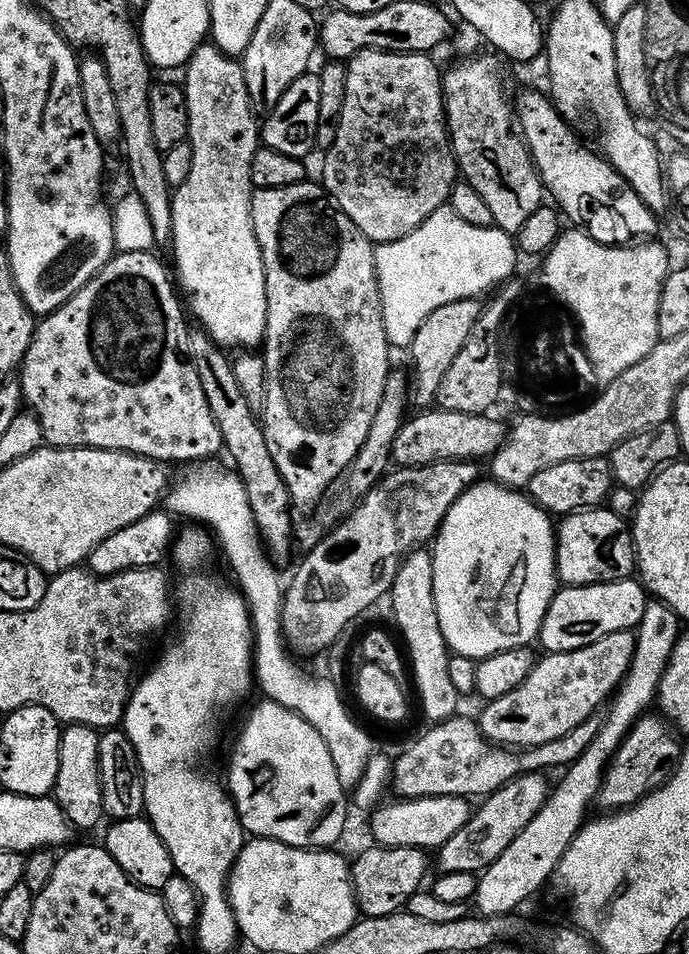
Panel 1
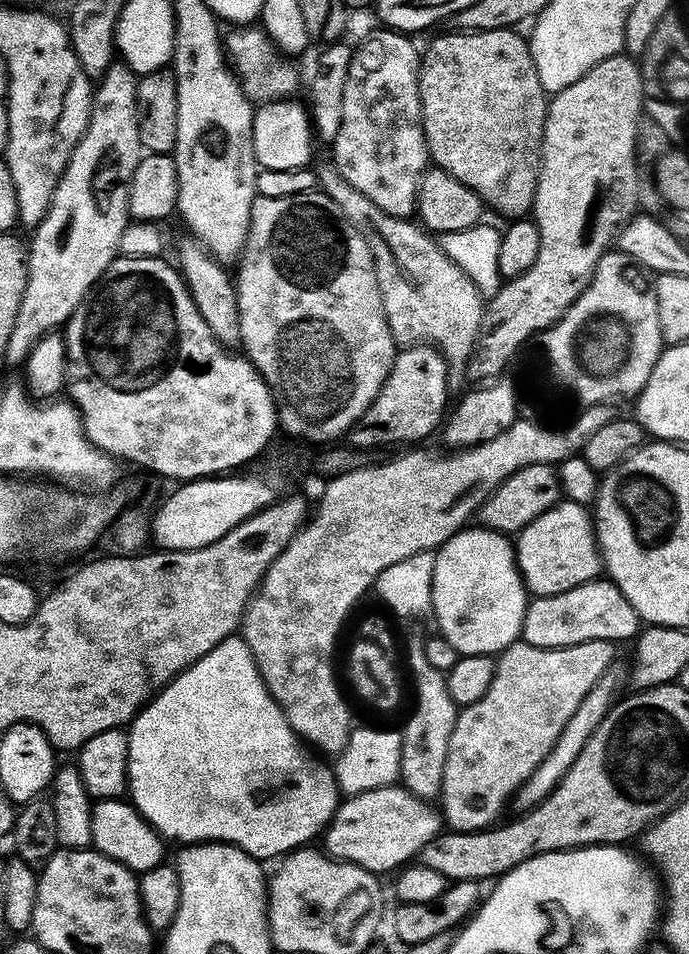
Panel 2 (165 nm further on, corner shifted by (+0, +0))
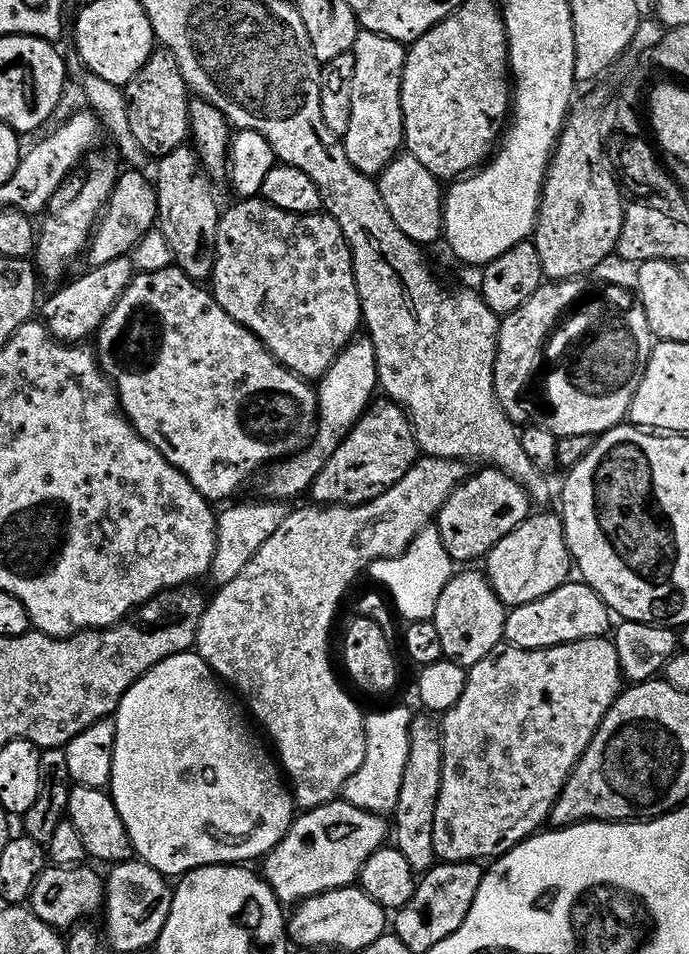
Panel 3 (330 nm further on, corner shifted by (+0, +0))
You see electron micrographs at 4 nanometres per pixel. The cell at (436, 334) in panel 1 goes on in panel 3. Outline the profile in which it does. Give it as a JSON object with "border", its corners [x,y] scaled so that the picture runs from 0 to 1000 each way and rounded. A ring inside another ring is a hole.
{"border":[[[552,417],[536,427],[473,480],[450,513],[460,529],[530,528],[566,514],[607,481],[598,440],[573,419]],[[552,419],[552,420],[550,420]]]}

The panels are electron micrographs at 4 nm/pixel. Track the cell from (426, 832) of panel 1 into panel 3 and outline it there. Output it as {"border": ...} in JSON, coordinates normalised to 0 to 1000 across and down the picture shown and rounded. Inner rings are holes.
{"border":[[[496,836],[437,850],[411,878],[382,897],[383,923],[412,950],[428,949],[443,939],[515,928],[531,899],[559,884],[565,872],[565,861],[553,852],[508,845]]]}

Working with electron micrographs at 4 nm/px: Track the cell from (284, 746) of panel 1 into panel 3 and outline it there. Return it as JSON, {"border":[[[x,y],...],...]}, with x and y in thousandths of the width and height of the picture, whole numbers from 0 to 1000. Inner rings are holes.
{"border":[[[274,681],[247,686],[247,690],[235,690],[235,694],[229,694],[216,704],[202,709],[183,723],[183,727],[177,727],[174,738],[165,747],[168,768],[165,769],[165,799],[163,800],[160,833],[165,845],[171,845],[171,853],[177,853],[177,862],[183,862],[193,894],[218,908],[224,908],[224,912],[229,912],[245,920],[260,920],[269,914],[300,906],[366,904],[360,901],[369,900],[370,897],[372,900],[382,899],[411,878],[419,864],[427,858],[427,850],[424,851],[427,840],[396,794],[393,791],[389,794],[383,789],[382,782],[360,768],[360,763],[354,760],[347,744],[343,743],[344,735],[341,733],[337,735],[331,731],[329,724],[332,725],[332,722],[321,716],[308,699],[286,683]]]}

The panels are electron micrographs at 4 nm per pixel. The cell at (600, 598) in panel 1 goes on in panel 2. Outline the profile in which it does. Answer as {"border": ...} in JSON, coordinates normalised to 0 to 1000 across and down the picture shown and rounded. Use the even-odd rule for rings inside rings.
{"border":[[[866,606],[852,608],[845,614],[833,614],[833,618],[821,618],[816,623],[768,628],[766,637],[761,640],[758,671],[759,674],[782,679],[820,679],[858,671],[901,673],[900,671],[913,670],[911,672],[916,672],[930,661],[930,658],[929,646],[920,639],[920,635],[914,635],[914,631],[909,631],[903,618],[897,618],[897,614],[881,606]]]}

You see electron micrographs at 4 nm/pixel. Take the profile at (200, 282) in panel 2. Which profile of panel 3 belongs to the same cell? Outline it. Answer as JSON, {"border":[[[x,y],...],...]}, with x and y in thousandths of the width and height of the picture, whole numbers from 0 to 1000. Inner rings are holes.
{"border":[[[271,150],[260,151],[247,157],[247,161],[231,165],[224,172],[225,178],[225,238],[232,240],[247,257],[251,278],[266,283],[277,294],[300,295],[306,290],[313,269],[316,233],[322,221],[321,215],[313,215],[313,205],[308,202],[309,190],[296,180],[283,155]]]}

